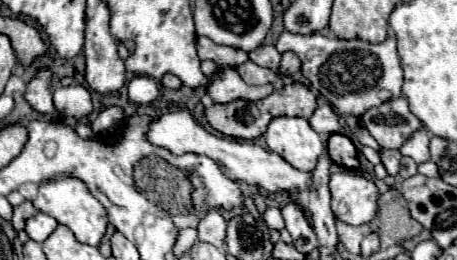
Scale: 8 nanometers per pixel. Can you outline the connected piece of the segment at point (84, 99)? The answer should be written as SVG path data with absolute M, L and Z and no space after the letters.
M69 85L69 87L55 89L53 103L55 103L55 109L65 117L81 119L93 111L91 95L83 85Z

